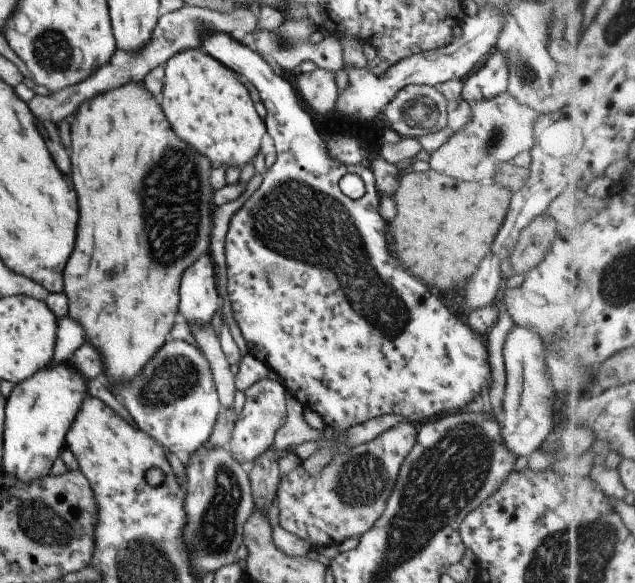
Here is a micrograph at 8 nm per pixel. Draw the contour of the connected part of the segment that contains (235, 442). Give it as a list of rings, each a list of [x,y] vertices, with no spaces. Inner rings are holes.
[[[262,378],[244,390],[244,403],[230,432],[227,446],[230,456],[240,466],[248,468],[254,458],[273,443],[275,432],[285,421],[285,390],[278,381]]]

